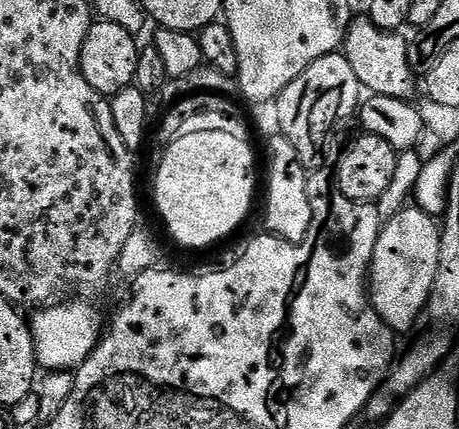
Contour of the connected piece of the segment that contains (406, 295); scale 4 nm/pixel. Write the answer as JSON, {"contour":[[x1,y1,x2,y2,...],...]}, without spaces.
{"contour":[[405,207,383,222,372,256,370,300,393,331,408,329,421,320,430,287,434,287,434,271,438,271,440,225,432,222,422,210,412,208]]}

